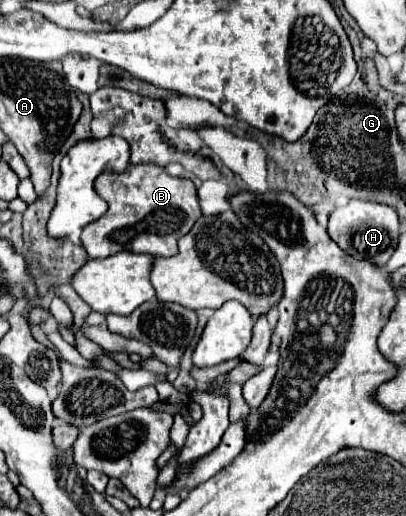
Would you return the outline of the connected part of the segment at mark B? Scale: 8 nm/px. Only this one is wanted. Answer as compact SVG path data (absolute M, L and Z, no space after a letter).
M139 164L129 166L121 174L101 174L95 180L95 192L109 204L109 210L83 228L81 244L89 258L107 258L117 252L173 256L177 254L177 240L201 216L193 182L173 178L159 166Z

